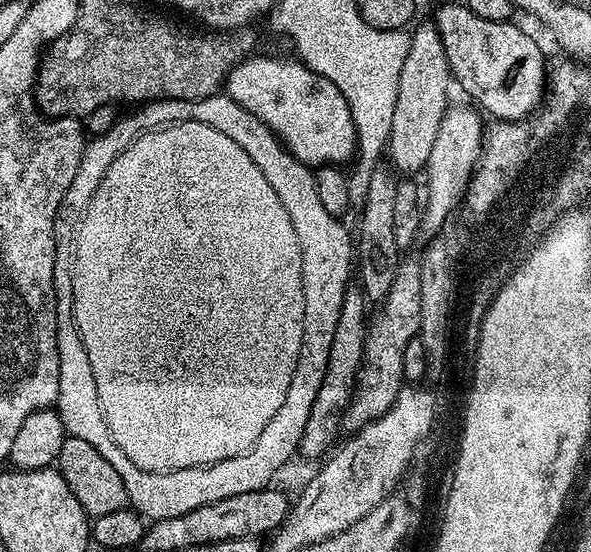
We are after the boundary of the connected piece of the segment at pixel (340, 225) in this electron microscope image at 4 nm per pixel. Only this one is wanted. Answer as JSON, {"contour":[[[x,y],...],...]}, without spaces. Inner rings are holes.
{"contour":[[[222,91],[207,99],[188,101],[187,99],[171,99],[170,101],[151,101],[134,108],[130,117],[117,121],[106,133],[98,137],[90,136],[85,142],[83,159],[79,159],[79,171],[75,171],[75,179],[71,179],[71,187],[67,187],[67,195],[63,195],[63,203],[55,215],[55,271],[53,286],[57,292],[57,350],[59,351],[59,395],[55,402],[55,410],[68,436],[83,439],[91,443],[115,471],[123,479],[123,487],[127,487],[129,505],[150,522],[171,519],[179,515],[187,515],[187,511],[195,511],[195,507],[203,507],[207,503],[219,503],[219,499],[231,499],[231,495],[243,495],[247,491],[259,491],[270,484],[269,481],[289,460],[298,456],[303,439],[303,427],[307,427],[307,418],[311,415],[311,407],[315,407],[315,395],[319,395],[319,387],[323,387],[323,375],[327,375],[327,359],[331,359],[331,343],[335,339],[335,327],[339,327],[339,311],[343,307],[343,295],[350,288],[351,270],[355,265],[355,241],[345,230],[345,221],[328,214],[315,191],[313,169],[299,163],[277,136],[263,122],[255,119],[251,111],[239,107],[228,92]],[[179,121],[198,121],[207,123],[207,127],[215,127],[215,131],[223,131],[227,139],[239,143],[243,151],[267,175],[267,183],[279,195],[279,203],[287,210],[287,216],[295,227],[295,235],[299,235],[301,248],[301,270],[303,271],[303,343],[299,347],[299,359],[295,363],[295,375],[291,375],[291,387],[287,387],[287,399],[275,411],[271,423],[263,427],[259,439],[243,455],[235,455],[231,459],[223,459],[214,465],[200,465],[176,469],[170,473],[152,473],[143,471],[119,451],[115,439],[111,439],[111,431],[107,431],[107,423],[103,419],[103,411],[99,407],[99,391],[95,391],[95,375],[91,372],[91,362],[87,359],[87,347],[83,347],[83,339],[73,322],[73,237],[77,234],[79,223],[95,195],[99,191],[99,183],[103,183],[103,175],[107,175],[107,167],[131,147],[131,143],[142,133],[150,133],[153,129],[164,129],[170,123]]]}

